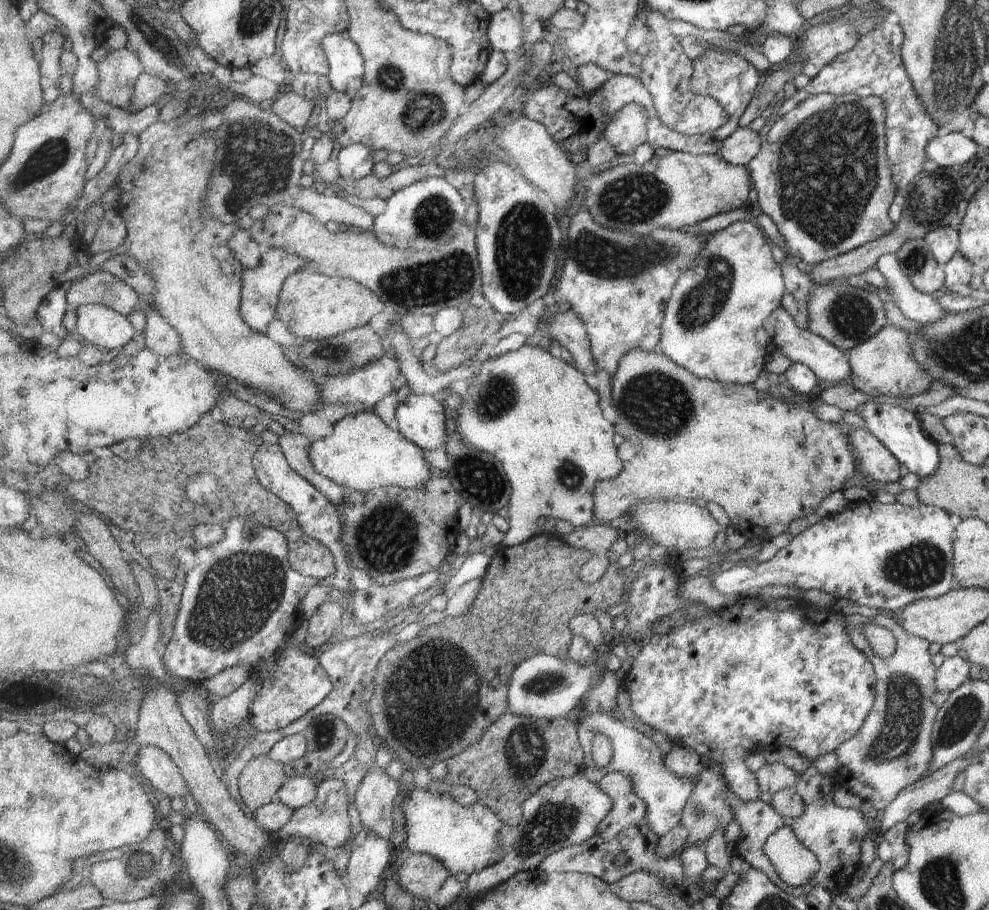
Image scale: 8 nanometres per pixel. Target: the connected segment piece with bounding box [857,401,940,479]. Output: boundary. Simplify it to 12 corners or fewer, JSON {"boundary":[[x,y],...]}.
{"boundary":[[869,401],[857,414],[910,473],[938,472],[917,413]]}

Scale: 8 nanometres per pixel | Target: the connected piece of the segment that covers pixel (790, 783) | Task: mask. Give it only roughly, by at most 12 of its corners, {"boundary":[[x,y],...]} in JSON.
{"boundary":[[766,763],[755,773],[761,792],[798,788],[800,772]]}

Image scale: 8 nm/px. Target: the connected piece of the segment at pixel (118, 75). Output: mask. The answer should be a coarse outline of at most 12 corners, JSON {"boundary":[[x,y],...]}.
{"boundary":[[130,48],[110,51],[99,64],[101,98],[133,111],[146,66]]}

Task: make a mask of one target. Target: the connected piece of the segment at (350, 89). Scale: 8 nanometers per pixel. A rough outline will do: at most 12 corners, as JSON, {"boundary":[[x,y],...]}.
{"boundary":[[346,33],[324,44],[332,88],[354,96],[367,72],[361,46]]}

